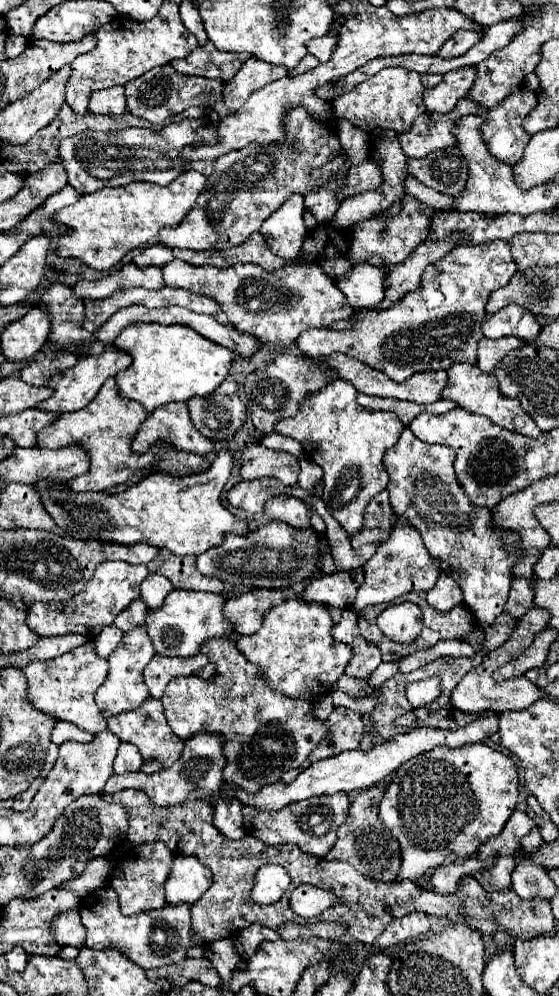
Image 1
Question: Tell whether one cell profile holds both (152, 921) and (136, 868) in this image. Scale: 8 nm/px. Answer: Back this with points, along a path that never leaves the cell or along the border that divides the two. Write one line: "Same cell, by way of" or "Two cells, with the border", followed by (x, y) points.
Two cells, with the border (107, 885), (112, 886), (113, 890), (118, 894), (120, 909), (127, 916), (161, 909), (167, 904)

